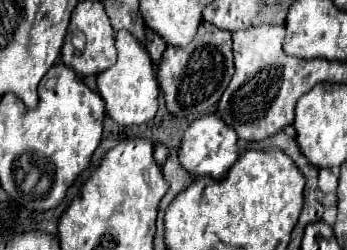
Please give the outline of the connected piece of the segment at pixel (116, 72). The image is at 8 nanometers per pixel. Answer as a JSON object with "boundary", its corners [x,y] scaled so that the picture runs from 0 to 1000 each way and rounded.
{"boundary":[[[343,120],[331,152],[337,152],[337,248],[280,312],[285,376],[326,488],[354,504],[418,496],[441,480],[458,424],[458,336],[447,312],[441,248],[418,184],[383,136]]]}

